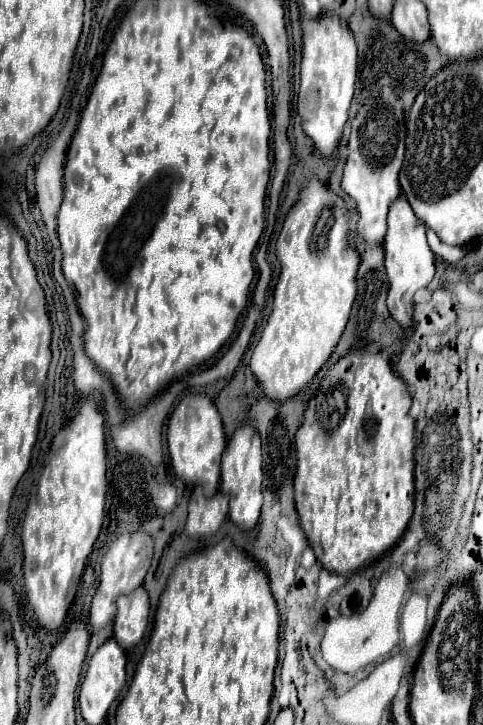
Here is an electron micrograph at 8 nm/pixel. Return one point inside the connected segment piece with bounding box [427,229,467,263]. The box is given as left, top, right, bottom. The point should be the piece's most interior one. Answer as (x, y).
(449, 254)

